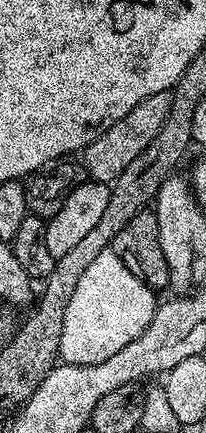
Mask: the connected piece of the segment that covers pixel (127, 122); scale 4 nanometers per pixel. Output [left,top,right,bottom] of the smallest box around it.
[80,93,169,183]

